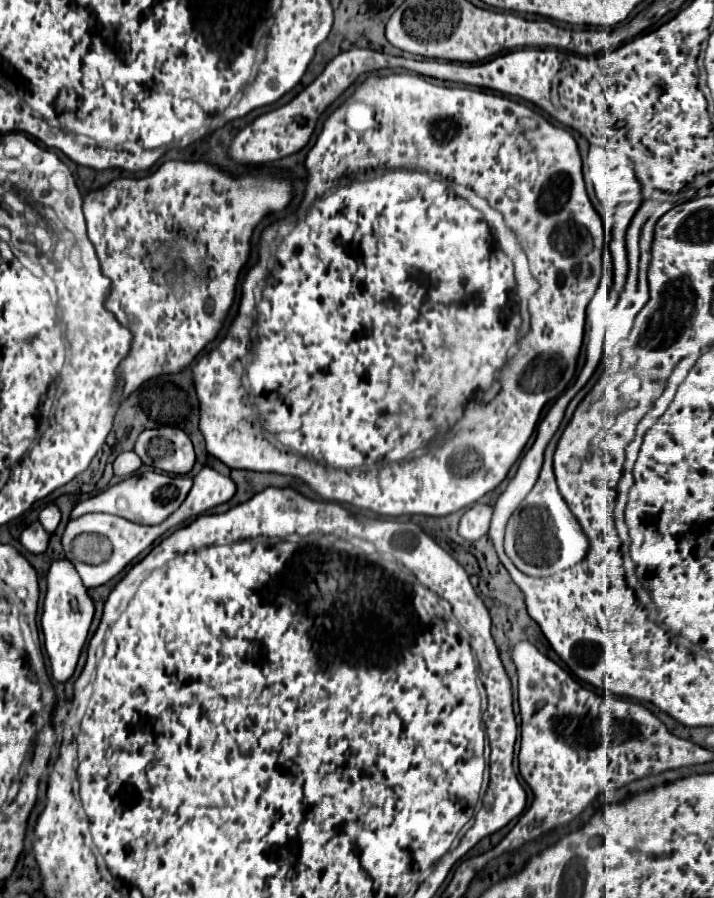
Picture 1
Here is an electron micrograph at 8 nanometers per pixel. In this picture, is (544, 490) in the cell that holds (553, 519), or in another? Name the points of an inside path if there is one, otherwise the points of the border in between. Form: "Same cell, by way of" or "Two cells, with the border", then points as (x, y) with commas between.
Same cell, by way of (554, 518)

